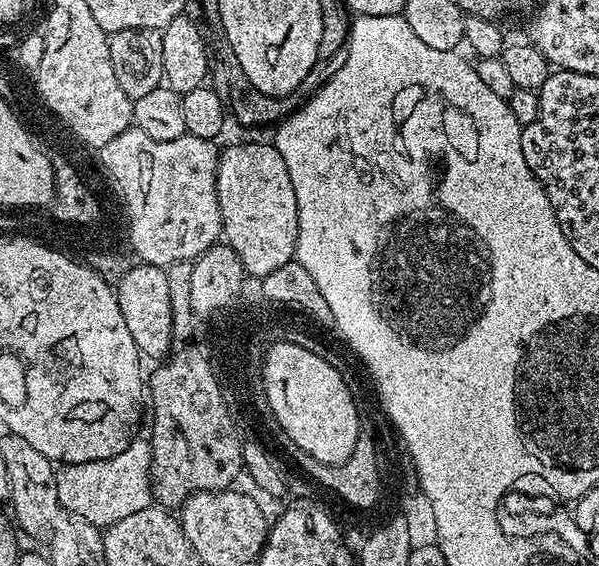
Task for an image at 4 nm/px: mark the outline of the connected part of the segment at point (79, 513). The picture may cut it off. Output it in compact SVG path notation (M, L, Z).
M141 438L132 439L125 452L107 460L85 461L75 465L68 463L60 467L55 475L60 505L71 515L85 519L100 530L152 505L151 443Z

